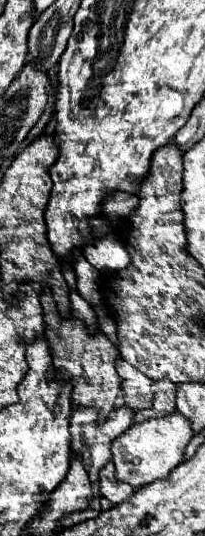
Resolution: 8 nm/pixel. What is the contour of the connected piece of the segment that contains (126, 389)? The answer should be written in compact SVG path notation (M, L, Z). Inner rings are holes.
M118 359L116 371L122 379L122 397L124 397L124 407L130 407L130 411L138 413L142 409L150 409L154 401L154 391L152 391L152 381L136 371L130 363L124 359Z

